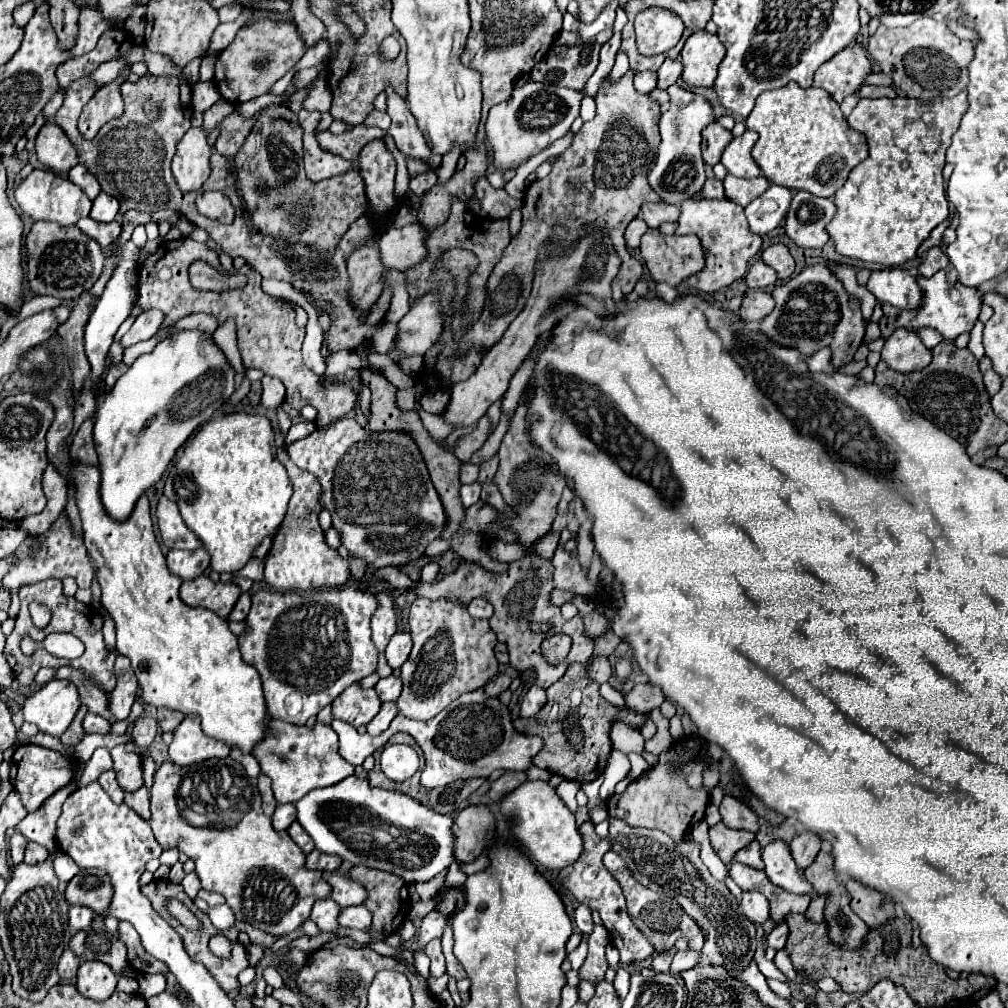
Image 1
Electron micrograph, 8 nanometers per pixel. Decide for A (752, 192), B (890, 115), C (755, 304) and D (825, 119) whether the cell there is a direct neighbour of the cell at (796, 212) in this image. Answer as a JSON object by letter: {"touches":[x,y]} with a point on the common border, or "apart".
{"A":"apart","B":{"touches":[831,219]},"C":"apart","D":{"touches":[813,194]}}

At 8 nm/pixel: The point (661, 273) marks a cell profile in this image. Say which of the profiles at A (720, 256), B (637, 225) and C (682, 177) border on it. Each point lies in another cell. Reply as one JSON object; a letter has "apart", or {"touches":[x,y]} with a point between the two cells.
{"A":{"touches":[702,247]},"B":{"touches":[641,237]},"C":"apart"}

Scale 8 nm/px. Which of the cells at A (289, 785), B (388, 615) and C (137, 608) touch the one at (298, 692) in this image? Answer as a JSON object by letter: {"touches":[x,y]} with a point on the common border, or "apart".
{"A":{"touches":[287,722]},"B":{"touches":[370,623]},"C":{"touches":[258,675]}}

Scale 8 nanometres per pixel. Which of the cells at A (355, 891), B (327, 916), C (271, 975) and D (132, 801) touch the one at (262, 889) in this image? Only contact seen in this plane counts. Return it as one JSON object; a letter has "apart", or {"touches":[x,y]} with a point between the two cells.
{"A":{"touches":[327,884]},"B":{"touches":[313,905]},"C":"apart","D":{"touches":[149,804]}}

